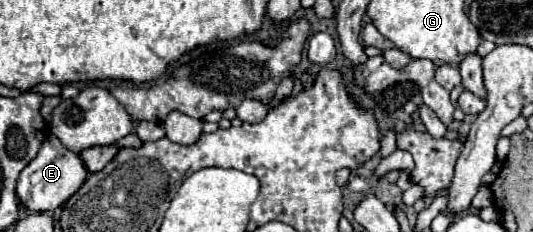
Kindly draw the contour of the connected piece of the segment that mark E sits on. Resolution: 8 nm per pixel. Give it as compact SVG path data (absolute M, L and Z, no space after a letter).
M50 134L42 142L36 158L20 172L20 178L18 178L18 184L16 184L16 194L28 210L48 212L48 210L62 206L72 194L76 194L86 178L88 178L88 170L82 162L80 154L64 148L62 142L56 136Z

